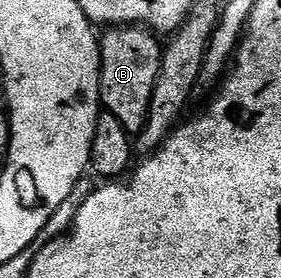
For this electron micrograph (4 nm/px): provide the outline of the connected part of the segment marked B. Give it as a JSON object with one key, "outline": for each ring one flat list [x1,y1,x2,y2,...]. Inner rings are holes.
{"outline":[[128,25,104,30,99,40,99,102,132,137,138,136,149,117,149,101,164,52,159,39,156,32,142,25]]}

